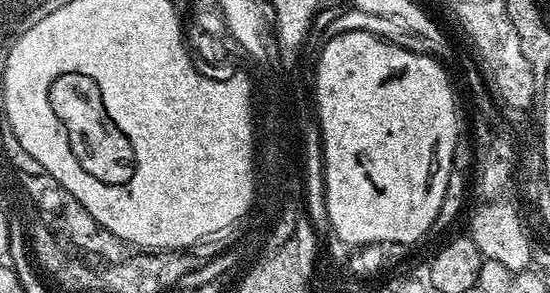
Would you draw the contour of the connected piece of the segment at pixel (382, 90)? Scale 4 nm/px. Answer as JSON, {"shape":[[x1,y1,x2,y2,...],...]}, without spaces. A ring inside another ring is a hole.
{"shape":[[359,31,341,33,338,37,327,39,323,44,322,53,318,56,318,73,314,76,314,94,312,93,312,96,314,100,319,100,322,104,322,121,318,124,326,124,325,130,321,132,321,139,324,142,324,162,326,163,328,172,326,204,329,227,332,229,333,235,338,236,347,246,361,246,370,243,382,244,385,246,392,246,392,244,414,244,426,231,429,233,431,229,433,229,436,214,440,214,440,202,444,202,444,194,448,190,448,178,453,170,453,151,456,150,456,146,460,141,460,135,458,135,458,100,454,97,454,88,450,85,450,76,437,64,439,61,435,59,433,55,402,48,372,33]]}

